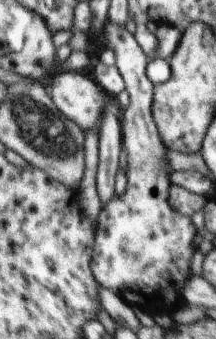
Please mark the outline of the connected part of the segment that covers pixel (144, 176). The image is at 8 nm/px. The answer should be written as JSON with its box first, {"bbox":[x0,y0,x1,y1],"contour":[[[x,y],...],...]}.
{"bbox":[90,20,200,317],"contour":[[[109,20],[104,25],[102,44],[102,48],[108,48],[114,52],[115,66],[122,74],[125,90],[129,93],[129,104],[124,109],[121,119],[123,149],[127,155],[125,173],[127,186],[122,195],[114,195],[100,210],[90,267],[99,285],[115,293],[130,307],[140,308],[151,316],[158,316],[161,310],[165,310],[167,315],[172,317],[175,309],[184,302],[182,291],[192,277],[190,261],[192,261],[194,252],[198,250],[194,247],[194,237],[200,231],[195,227],[190,216],[175,212],[169,202],[169,189],[172,185],[169,177],[171,169],[167,158],[167,147],[160,137],[159,129],[153,118],[153,89],[155,85],[146,73],[149,62],[147,55],[138,45],[135,35],[128,32],[125,27],[113,24]]]}

